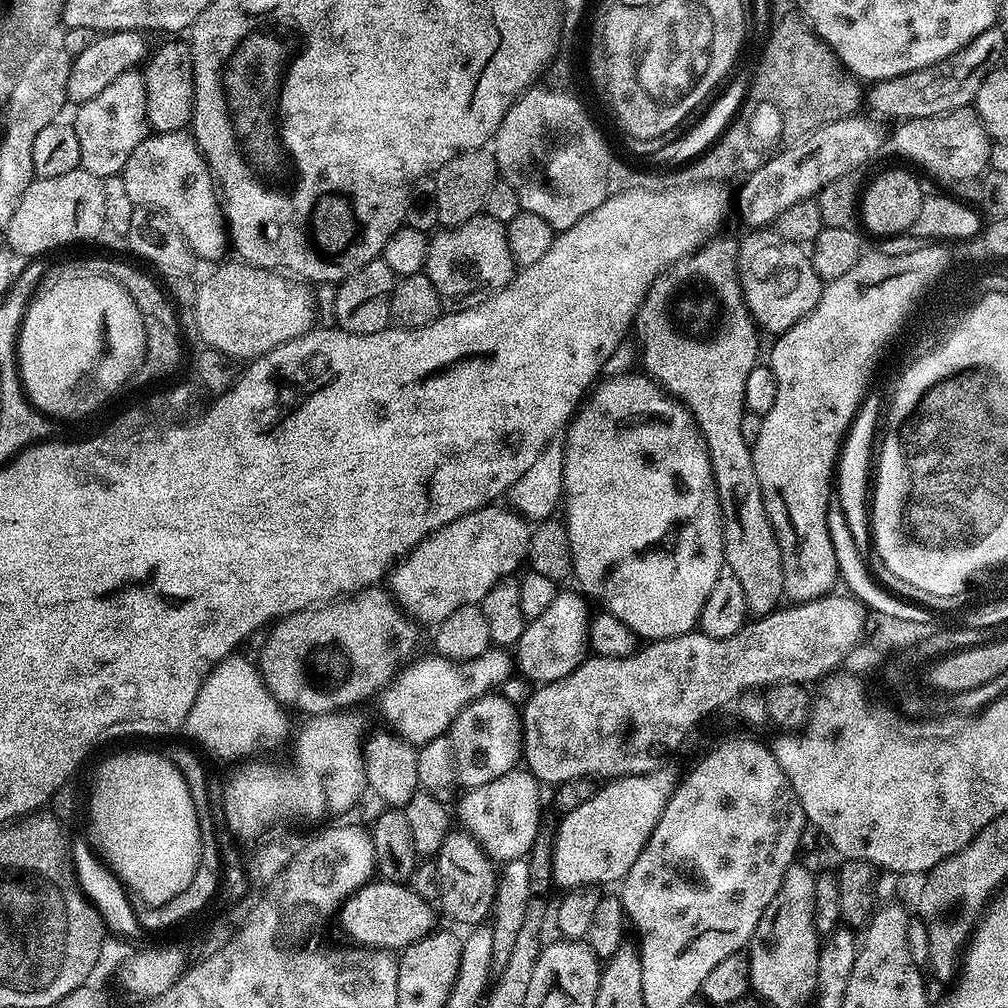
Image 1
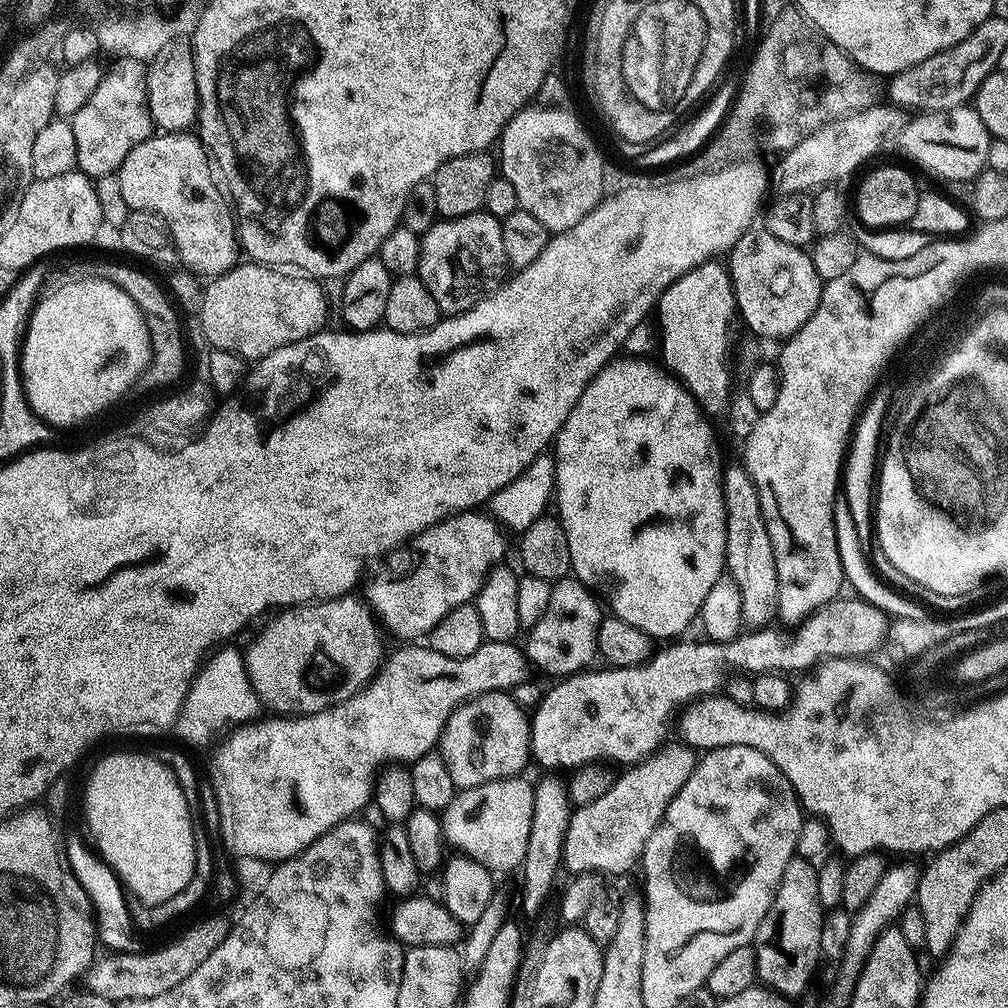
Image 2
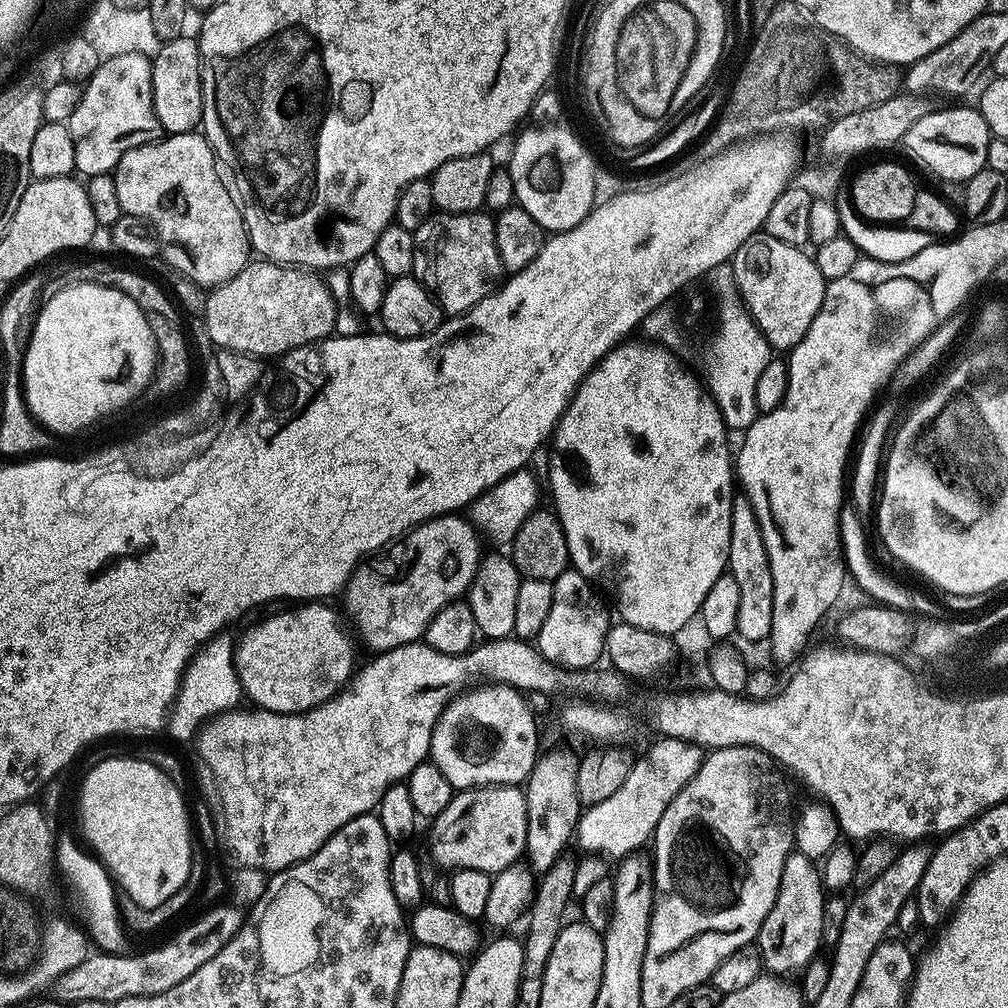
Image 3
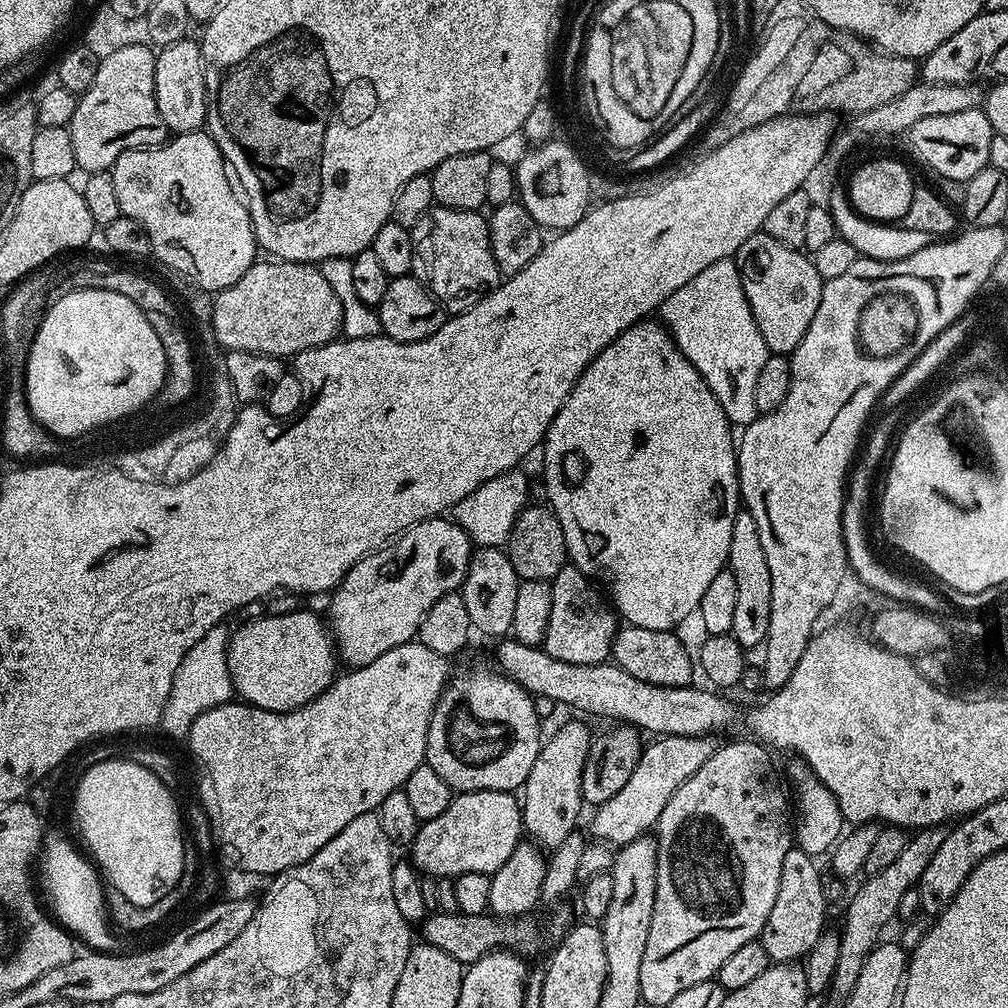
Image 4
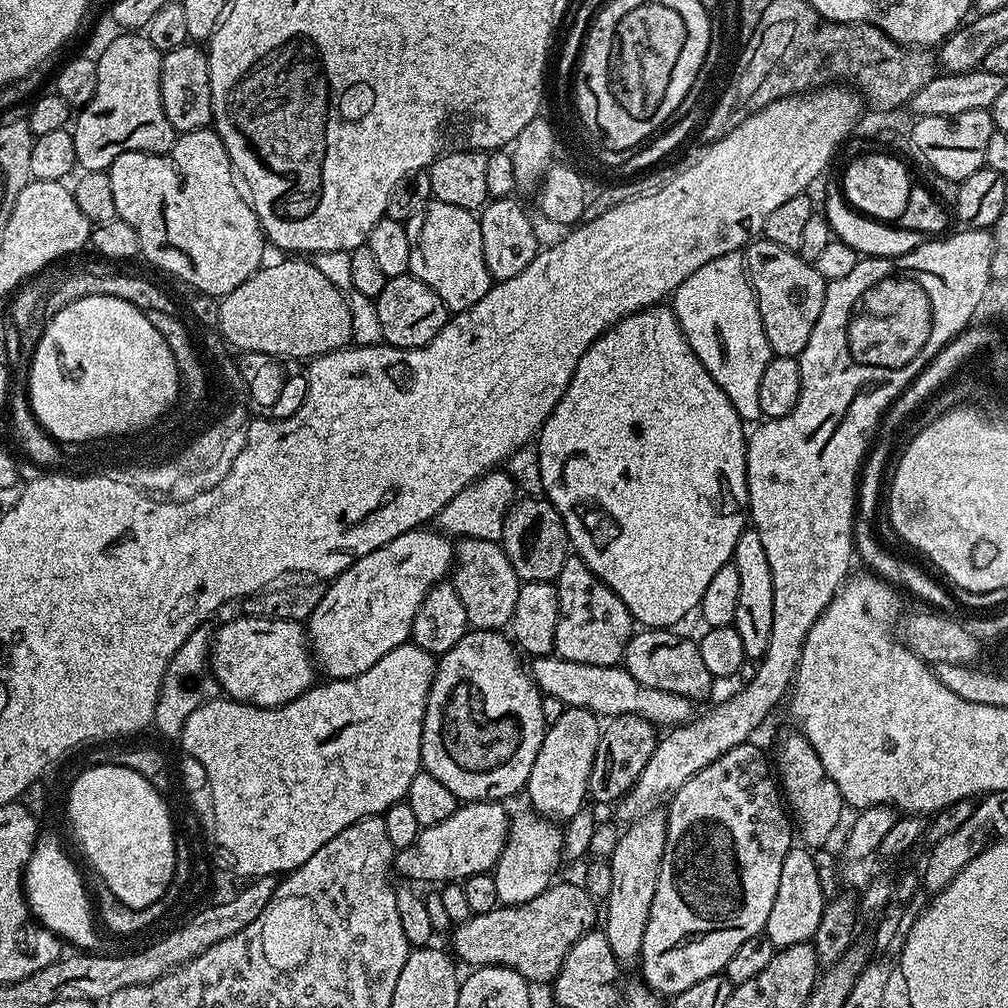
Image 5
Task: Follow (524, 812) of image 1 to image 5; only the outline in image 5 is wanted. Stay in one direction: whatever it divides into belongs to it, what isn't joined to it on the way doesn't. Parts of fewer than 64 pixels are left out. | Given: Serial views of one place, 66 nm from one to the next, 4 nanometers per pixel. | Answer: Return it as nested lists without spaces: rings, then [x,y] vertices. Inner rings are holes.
[[[473,800],[453,807],[446,818],[442,818],[436,824],[421,827],[417,837],[414,838],[414,842],[395,853],[395,871],[400,871],[408,879],[405,881],[425,880],[426,883],[436,884],[436,886],[463,882],[483,872],[491,873],[508,841],[510,812],[507,812],[504,807],[503,803],[495,800]]]

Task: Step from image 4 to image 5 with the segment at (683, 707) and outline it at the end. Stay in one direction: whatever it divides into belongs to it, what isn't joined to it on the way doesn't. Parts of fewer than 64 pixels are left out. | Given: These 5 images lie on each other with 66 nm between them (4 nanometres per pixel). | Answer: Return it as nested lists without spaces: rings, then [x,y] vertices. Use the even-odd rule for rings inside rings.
[[[555,654],[537,656],[531,661],[530,675],[543,695],[554,695],[567,707],[580,707],[599,718],[638,715],[655,726],[686,724],[693,719],[693,701],[666,690],[642,686],[634,674],[622,666],[590,666],[586,662],[570,662]]]

